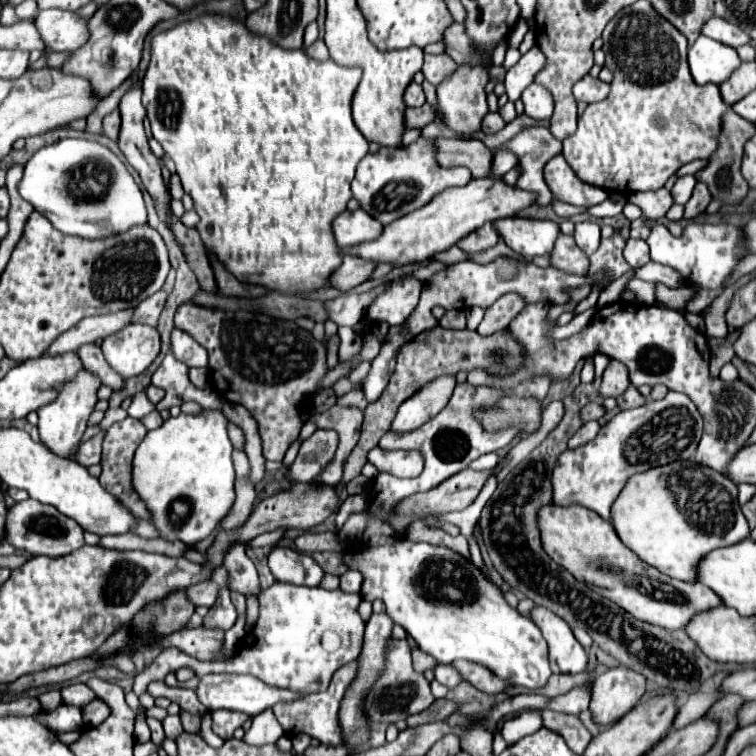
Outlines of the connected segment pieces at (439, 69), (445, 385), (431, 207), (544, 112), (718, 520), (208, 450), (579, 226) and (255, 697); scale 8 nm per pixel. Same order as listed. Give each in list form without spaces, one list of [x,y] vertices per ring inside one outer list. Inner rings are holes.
[[[426,55],[424,57],[424,67],[422,73],[424,77],[432,83],[432,85],[440,85],[446,77],[450,77],[450,73],[454,71],[454,59],[444,55]]]
[[[436,377],[430,381],[430,385],[418,389],[418,393],[400,405],[398,415],[392,423],[392,431],[418,429],[422,423],[436,417],[448,405],[454,385],[456,377]]]
[[[470,179],[468,185],[450,187],[438,193],[428,205],[404,215],[402,219],[392,221],[384,227],[384,233],[368,243],[352,247],[350,253],[376,261],[376,263],[394,263],[394,265],[412,265],[422,263],[438,251],[446,251],[456,245],[470,231],[482,227],[486,221],[496,221],[502,217],[516,215],[518,211],[534,205],[536,193],[518,189],[516,185],[506,185],[504,179]]]
[[[532,83],[524,93],[522,93],[522,101],[524,101],[524,113],[536,121],[546,121],[552,117],[552,109],[554,109],[554,101],[552,95],[542,87]]]
[[[674,461],[630,477],[612,505],[610,523],[622,543],[642,561],[688,583],[696,581],[696,565],[710,549],[740,543],[750,535],[748,521],[738,505],[736,483],[694,461]],[[672,489],[678,489],[678,501]]]
[[[222,411],[170,417],[162,427],[148,431],[132,461],[132,485],[154,513],[160,539],[196,545],[206,539],[228,515],[236,501],[232,443]]]
[[[594,221],[576,223],[574,241],[586,255],[592,255],[600,245],[600,225]]]
[[[212,673],[212,675],[204,675],[200,677],[200,683],[196,687],[196,695],[200,699],[200,703],[208,709],[208,711],[216,711],[216,709],[230,709],[230,711],[242,711],[248,713],[250,717],[272,709],[274,703],[278,701],[294,701],[300,695],[286,691],[286,689],[274,689],[266,683],[262,683],[256,677],[250,675],[236,675],[236,673]]]

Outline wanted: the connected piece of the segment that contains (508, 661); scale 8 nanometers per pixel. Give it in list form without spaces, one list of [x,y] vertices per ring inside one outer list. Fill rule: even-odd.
[[[410,539],[382,547],[352,543],[342,559],[348,569],[362,573],[362,599],[384,601],[390,619],[402,625],[418,647],[438,663],[452,663],[456,659],[474,661],[486,665],[510,685],[526,689],[546,685],[552,675],[548,647],[534,621],[512,609],[500,589],[472,561],[452,549],[412,543]]]

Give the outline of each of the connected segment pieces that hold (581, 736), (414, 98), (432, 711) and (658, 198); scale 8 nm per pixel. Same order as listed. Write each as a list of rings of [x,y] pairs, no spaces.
[[[542,711],[542,719],[544,719],[544,727],[560,733],[566,741],[566,745],[576,753],[582,755],[586,745],[590,743],[592,735],[586,731],[586,727],[580,723],[580,719],[576,715],[568,715],[568,713],[556,713],[556,711]]]
[[[410,83],[408,85],[408,89],[406,89],[406,93],[404,93],[404,101],[406,101],[406,105],[408,107],[420,107],[426,99],[424,99],[424,91],[422,91],[422,85],[418,85],[418,83]]]
[[[436,699],[426,711],[408,717],[408,725],[416,727],[416,725],[424,725],[424,723],[434,723],[434,721],[442,721],[448,715],[458,711],[458,703],[448,701],[448,699]]]
[[[664,187],[654,189],[650,193],[632,193],[630,201],[642,209],[642,215],[646,219],[652,219],[652,221],[662,219],[666,211],[672,207],[672,195]]]

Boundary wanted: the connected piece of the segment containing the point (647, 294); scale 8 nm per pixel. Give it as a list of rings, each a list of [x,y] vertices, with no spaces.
[[[630,281],[628,289],[632,289],[636,293],[636,301],[642,305],[654,305],[656,301],[656,285],[654,283],[646,283],[646,281]]]

